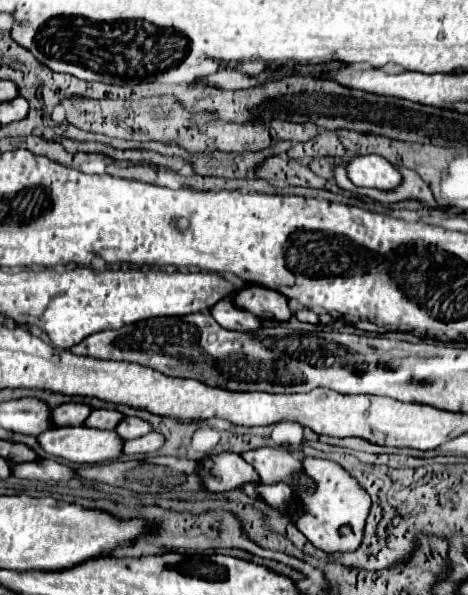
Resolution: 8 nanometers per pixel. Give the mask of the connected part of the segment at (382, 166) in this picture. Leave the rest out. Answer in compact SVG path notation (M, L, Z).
M364 154L352 158L346 166L348 178L356 186L370 186L370 188L382 188L392 190L400 184L400 172L378 154Z

